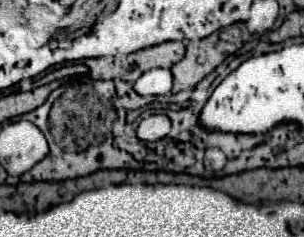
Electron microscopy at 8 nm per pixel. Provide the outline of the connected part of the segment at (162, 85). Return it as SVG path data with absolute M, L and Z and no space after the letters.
M154 68L150 72L144 72L134 82L134 90L138 94L170 94L172 72L168 68Z

